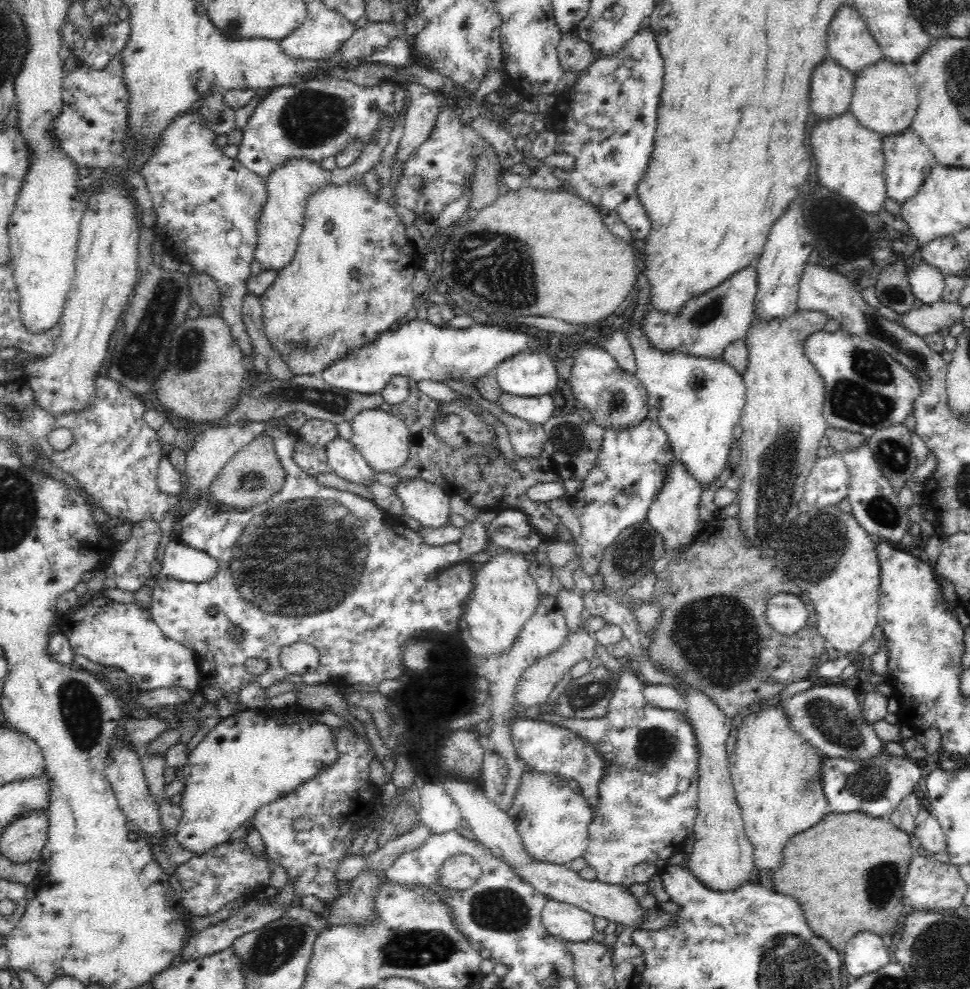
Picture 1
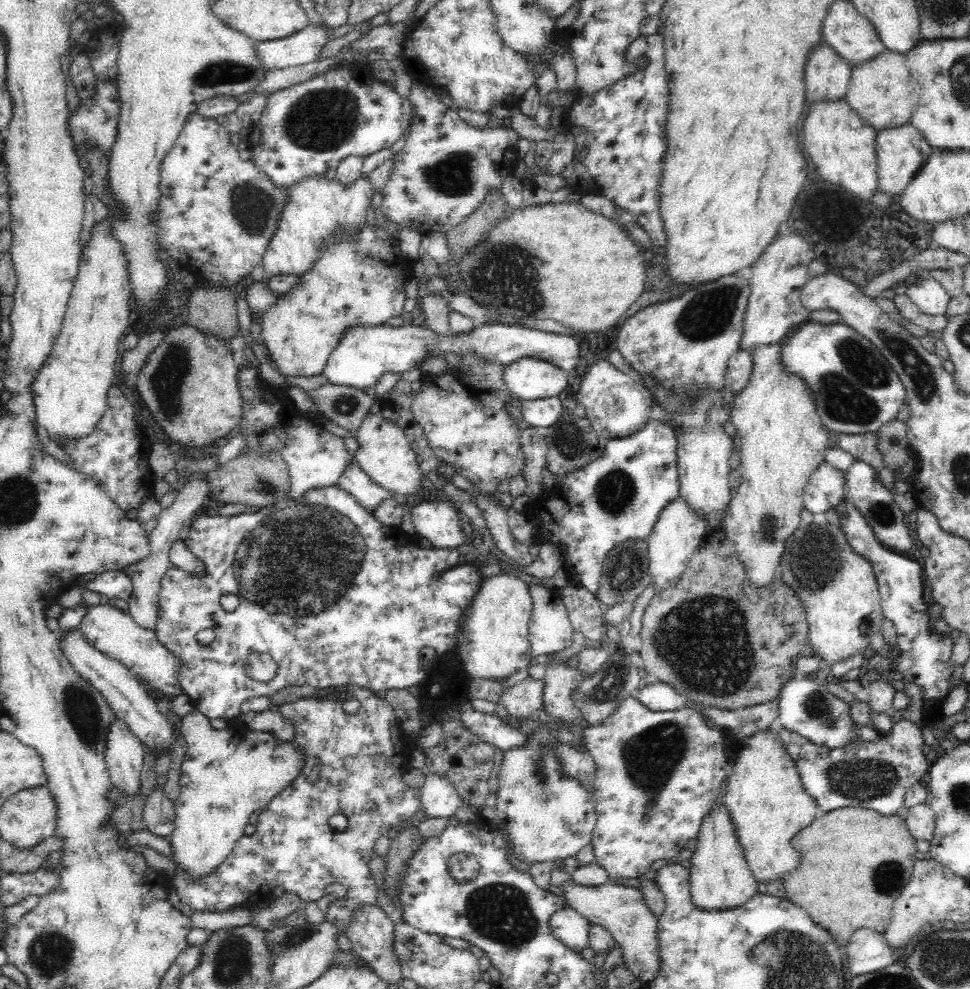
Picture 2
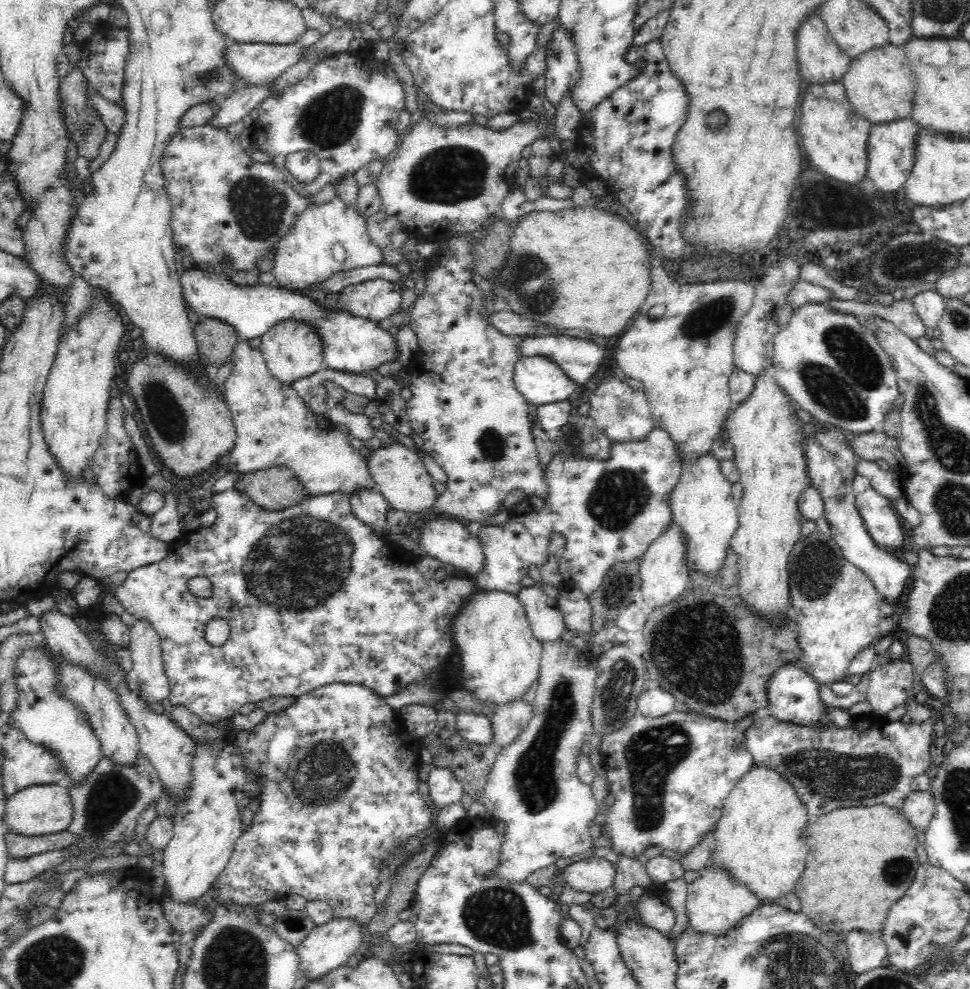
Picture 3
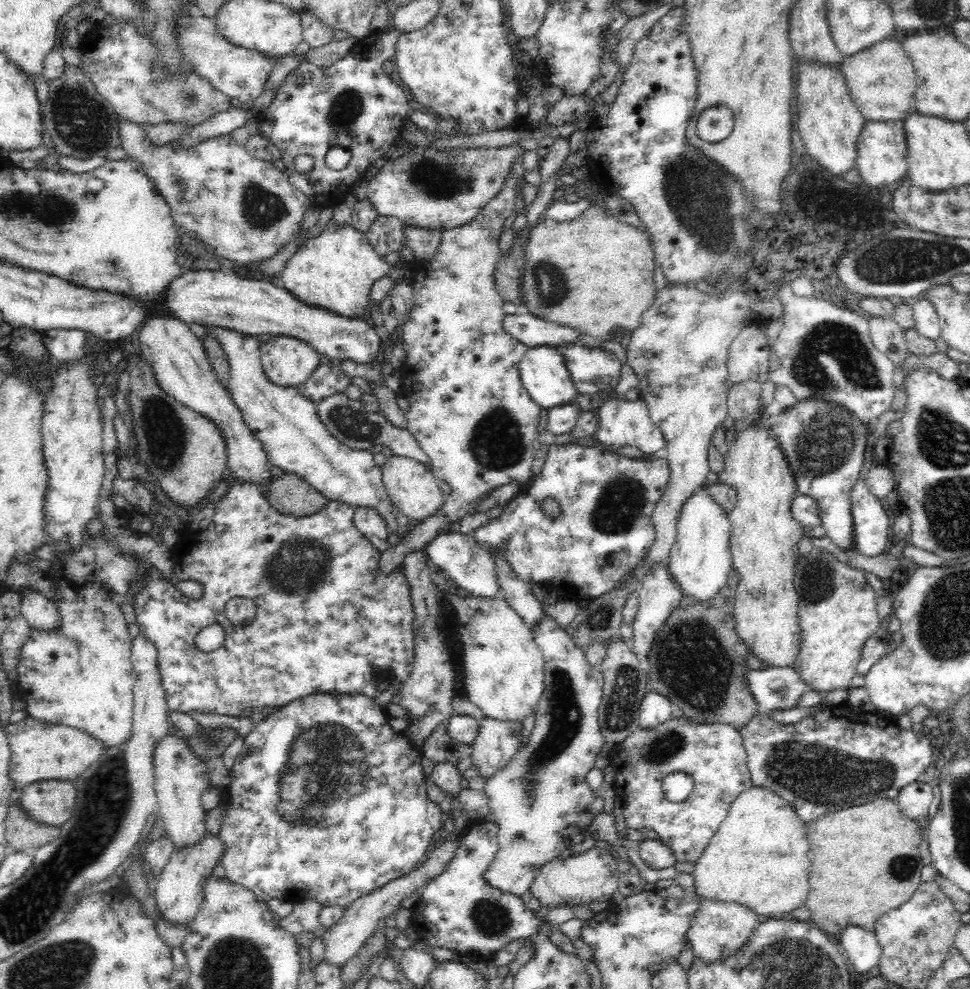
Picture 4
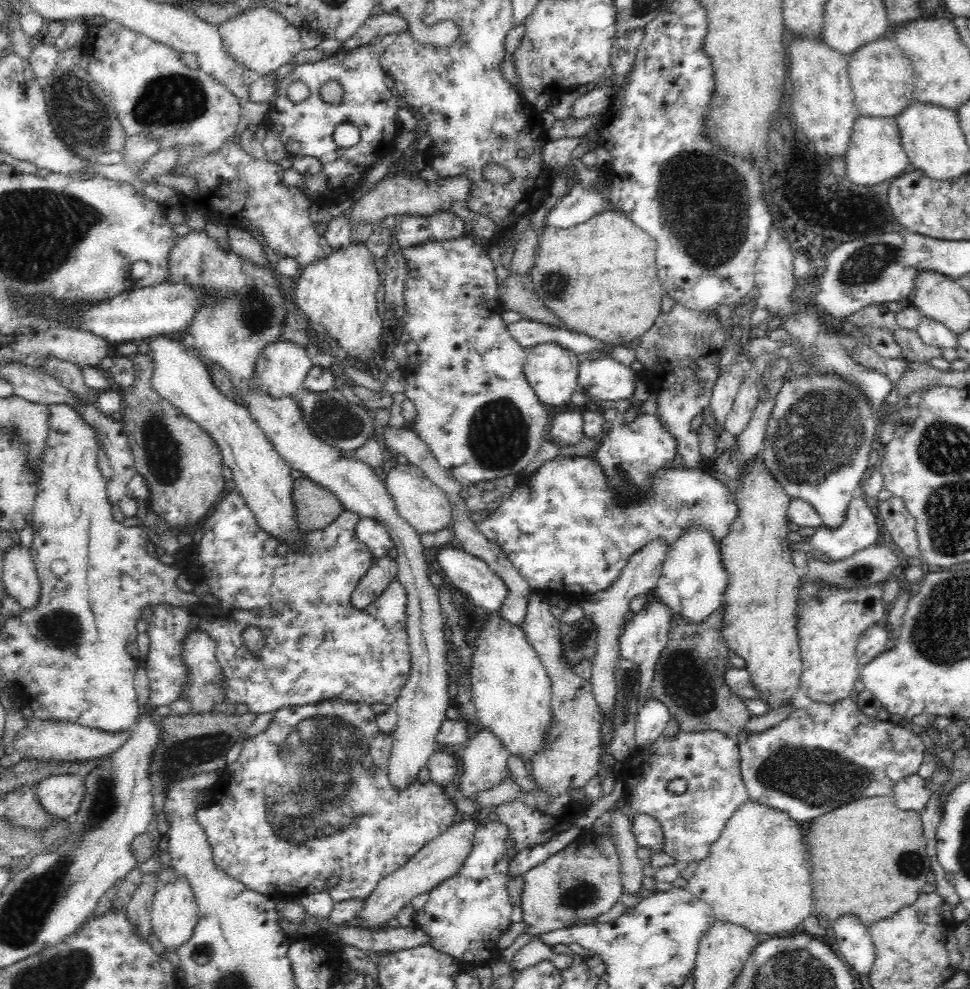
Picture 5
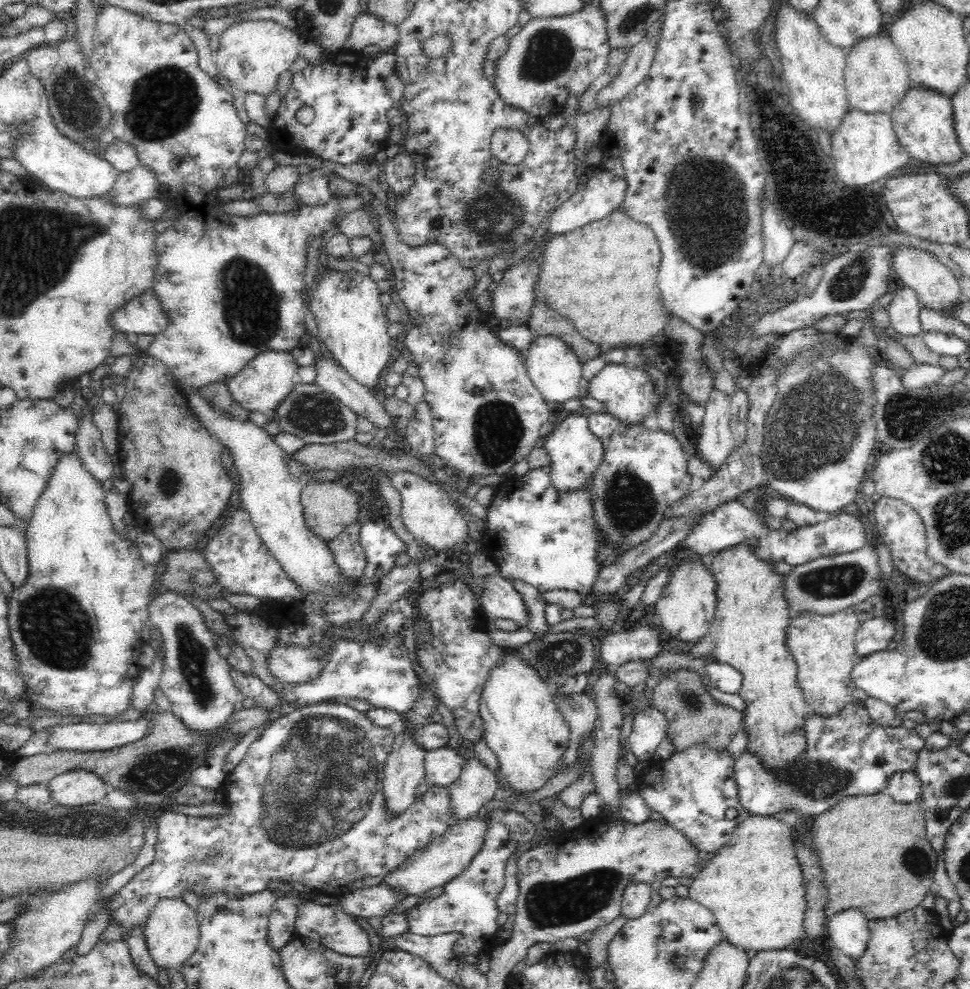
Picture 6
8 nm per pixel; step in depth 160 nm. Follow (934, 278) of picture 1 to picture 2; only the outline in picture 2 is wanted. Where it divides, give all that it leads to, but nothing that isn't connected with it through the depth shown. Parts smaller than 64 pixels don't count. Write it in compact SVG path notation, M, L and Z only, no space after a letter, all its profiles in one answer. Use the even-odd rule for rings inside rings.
M932 277L919 283L908 284L907 293L910 300L919 308L919 311L928 316L945 316L951 299L940 283Z

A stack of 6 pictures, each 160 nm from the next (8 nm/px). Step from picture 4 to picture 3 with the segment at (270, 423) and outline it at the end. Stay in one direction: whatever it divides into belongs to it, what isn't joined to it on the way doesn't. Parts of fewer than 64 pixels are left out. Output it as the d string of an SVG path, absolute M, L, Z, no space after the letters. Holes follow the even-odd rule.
M238 340L230 363L232 374L228 376L223 391L225 404L228 406L236 429L235 445L230 452L229 469L246 474L270 467L288 467L293 470L307 494L315 497L333 493L351 496L358 492L374 490L376 482L370 474L367 458L350 445L350 438L346 433L334 429L322 415L310 410L291 385L286 386L270 375L260 350L252 348L247 341Z

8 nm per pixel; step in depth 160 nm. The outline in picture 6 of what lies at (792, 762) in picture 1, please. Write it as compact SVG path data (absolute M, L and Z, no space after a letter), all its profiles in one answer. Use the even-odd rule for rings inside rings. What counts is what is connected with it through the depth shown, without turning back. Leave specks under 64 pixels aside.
M750 816L706 868L693 878L689 898L710 910L723 938L748 954L779 951L802 937L805 889L793 848L793 828L773 817Z

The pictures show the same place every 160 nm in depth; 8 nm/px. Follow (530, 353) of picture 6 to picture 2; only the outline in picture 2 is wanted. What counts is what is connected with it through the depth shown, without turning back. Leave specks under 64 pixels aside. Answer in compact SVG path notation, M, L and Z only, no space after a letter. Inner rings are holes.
M522 358L506 367L504 383L516 400L534 401L558 396L568 386L568 374L536 358Z

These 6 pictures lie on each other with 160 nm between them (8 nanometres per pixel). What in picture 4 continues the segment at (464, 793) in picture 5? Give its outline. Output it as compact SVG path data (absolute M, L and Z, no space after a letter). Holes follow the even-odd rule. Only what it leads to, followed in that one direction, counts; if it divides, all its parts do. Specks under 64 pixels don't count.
M484 717L470 744L472 763L480 778L488 780L500 772L518 751L522 723L502 722Z

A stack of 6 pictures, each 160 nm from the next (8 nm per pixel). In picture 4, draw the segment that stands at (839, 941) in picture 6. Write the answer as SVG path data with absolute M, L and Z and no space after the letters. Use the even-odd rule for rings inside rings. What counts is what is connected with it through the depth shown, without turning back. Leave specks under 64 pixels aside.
M847 924L840 930L840 942L847 958L856 972L876 970L881 958L882 949L874 932L866 932L854 924Z

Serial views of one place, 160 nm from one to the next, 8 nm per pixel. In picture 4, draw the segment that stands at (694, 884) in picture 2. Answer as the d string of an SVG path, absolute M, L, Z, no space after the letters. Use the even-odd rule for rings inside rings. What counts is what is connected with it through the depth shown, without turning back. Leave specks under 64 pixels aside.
M702 900L687 932L687 939L691 944L695 959L709 966L716 966L734 958L736 953L749 943L760 921L756 913L750 913L750 909L742 905Z

